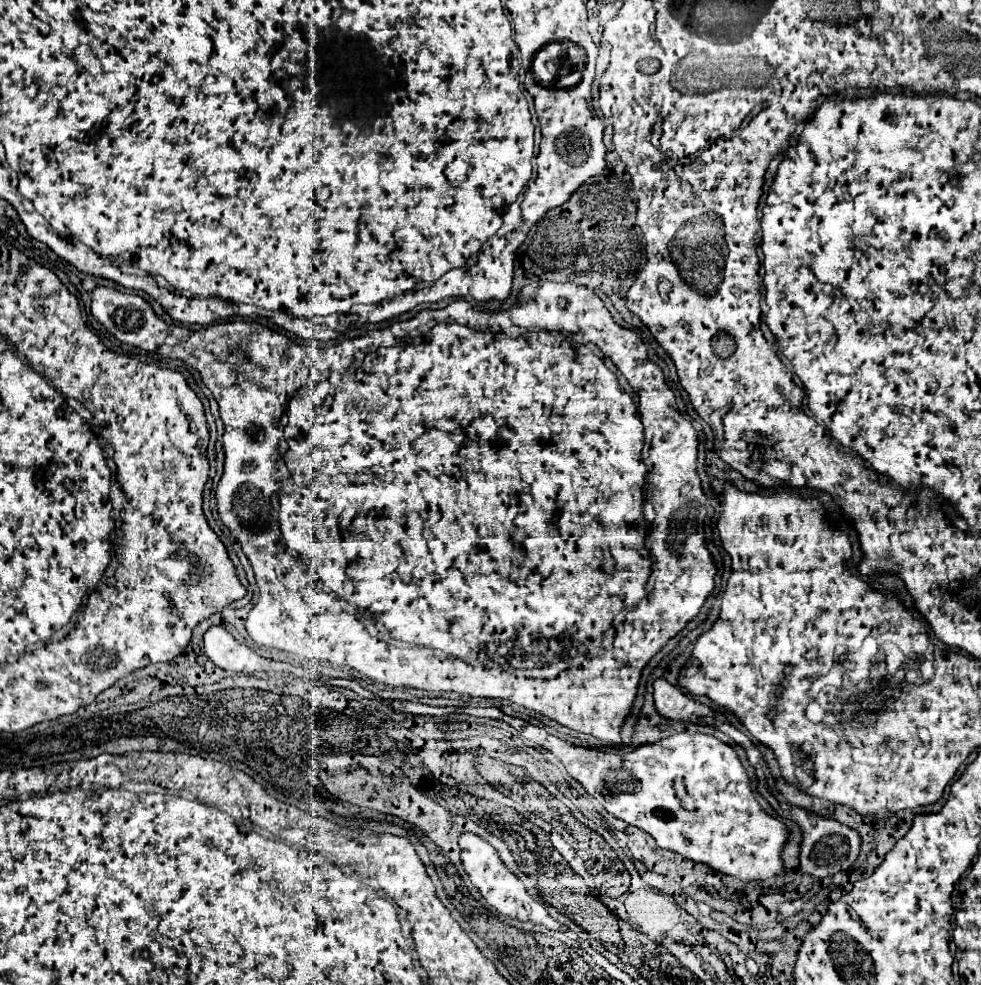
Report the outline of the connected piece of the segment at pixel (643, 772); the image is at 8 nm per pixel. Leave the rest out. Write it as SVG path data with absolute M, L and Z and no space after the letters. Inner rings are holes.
M685 731L657 743L641 745L619 757L577 747L547 733L527 735L559 757L567 773L577 779L591 797L603 799L603 807L611 815L647 831L659 847L705 863L741 881L765 881L785 873L781 849L787 841L787 827L761 811L737 753L717 737L703 733L691 735ZM675 777L685 779L685 789L695 801L695 811L683 809L675 797Z

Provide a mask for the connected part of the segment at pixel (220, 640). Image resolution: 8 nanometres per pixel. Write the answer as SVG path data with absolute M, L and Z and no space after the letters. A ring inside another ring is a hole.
M213 625L207 629L203 637L203 649L209 661L225 671L233 673L259 673L259 671L271 671L271 659L263 659L261 655L253 653L245 645L237 643L233 635L221 627Z

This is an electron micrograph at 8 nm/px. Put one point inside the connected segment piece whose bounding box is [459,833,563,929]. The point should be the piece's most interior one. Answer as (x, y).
(489, 875)

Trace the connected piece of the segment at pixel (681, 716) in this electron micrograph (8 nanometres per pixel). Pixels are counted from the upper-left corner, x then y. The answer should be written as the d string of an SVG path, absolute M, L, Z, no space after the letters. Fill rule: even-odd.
M655 679L653 683L655 689L655 709L659 715L671 721L683 721L683 723L697 723L699 717L707 717L713 711L685 693L681 693L679 687L667 683L665 679Z

